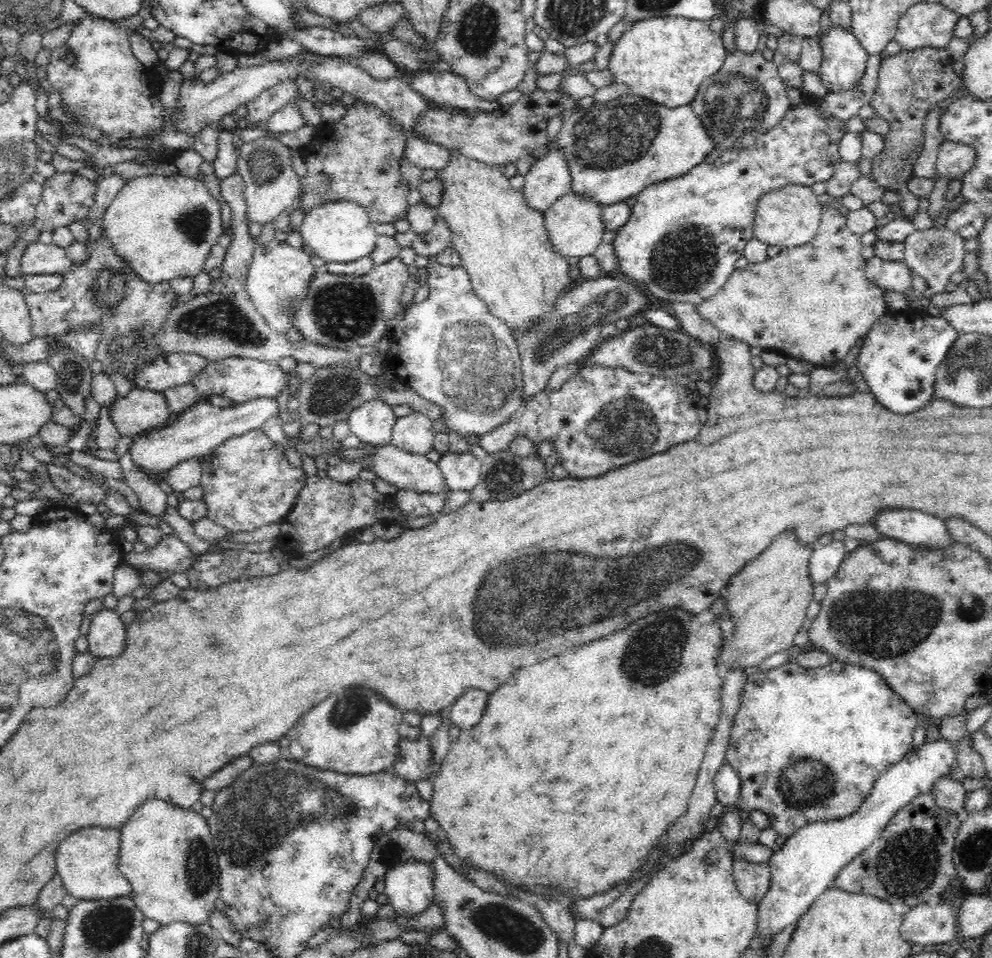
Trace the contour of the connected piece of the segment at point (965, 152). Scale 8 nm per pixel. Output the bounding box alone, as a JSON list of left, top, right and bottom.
[936,141,976,179]

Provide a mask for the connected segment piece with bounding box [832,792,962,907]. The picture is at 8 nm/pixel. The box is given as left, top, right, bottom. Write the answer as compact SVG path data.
M931 792L918 795L896 812L884 830L881 830L880 836L868 848L840 870L832 885L852 894L872 895L889 904L904 902L909 907L914 907L935 902L950 888L956 875L956 867L951 856L961 821L962 815L938 807Z

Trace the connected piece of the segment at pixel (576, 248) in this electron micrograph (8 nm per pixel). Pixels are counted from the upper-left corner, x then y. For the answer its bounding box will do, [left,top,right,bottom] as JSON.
[543,192,606,258]

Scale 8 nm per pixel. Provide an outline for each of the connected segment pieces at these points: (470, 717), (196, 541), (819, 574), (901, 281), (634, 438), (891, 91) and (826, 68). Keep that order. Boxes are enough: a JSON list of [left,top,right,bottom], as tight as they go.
[[449,689,489,729],[160,506,212,555],[809,540,845,584],[865,255,912,292],[479,364,702,479],[871,48,963,221],[818,27,870,93]]

